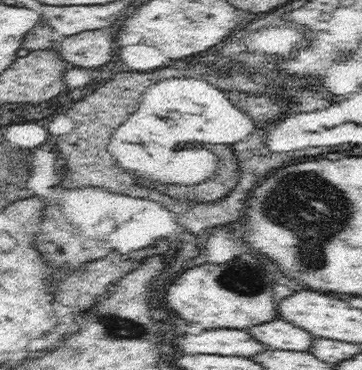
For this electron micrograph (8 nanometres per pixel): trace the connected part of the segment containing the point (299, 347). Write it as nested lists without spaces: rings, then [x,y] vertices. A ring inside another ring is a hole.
[[[270,321],[256,327],[246,329],[254,339],[264,343],[266,347],[274,349],[288,349],[288,351],[309,351],[312,337],[308,333],[302,333],[302,329],[296,329],[294,325],[288,325],[286,321]]]

